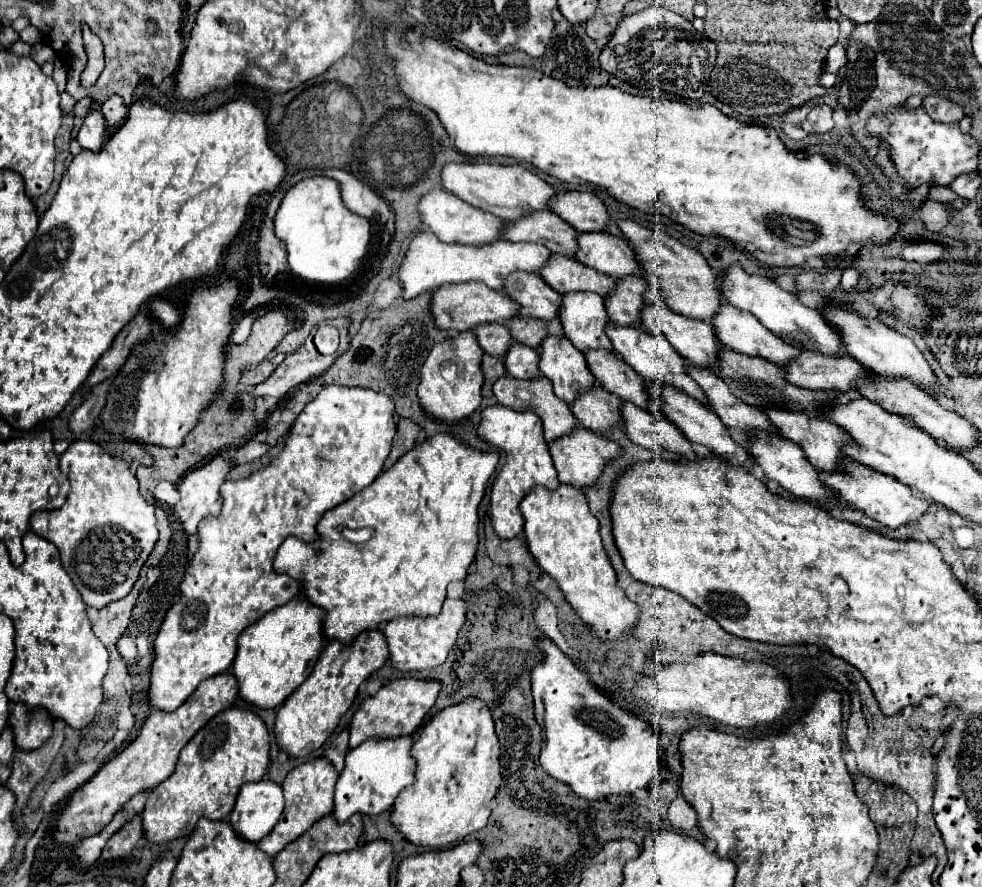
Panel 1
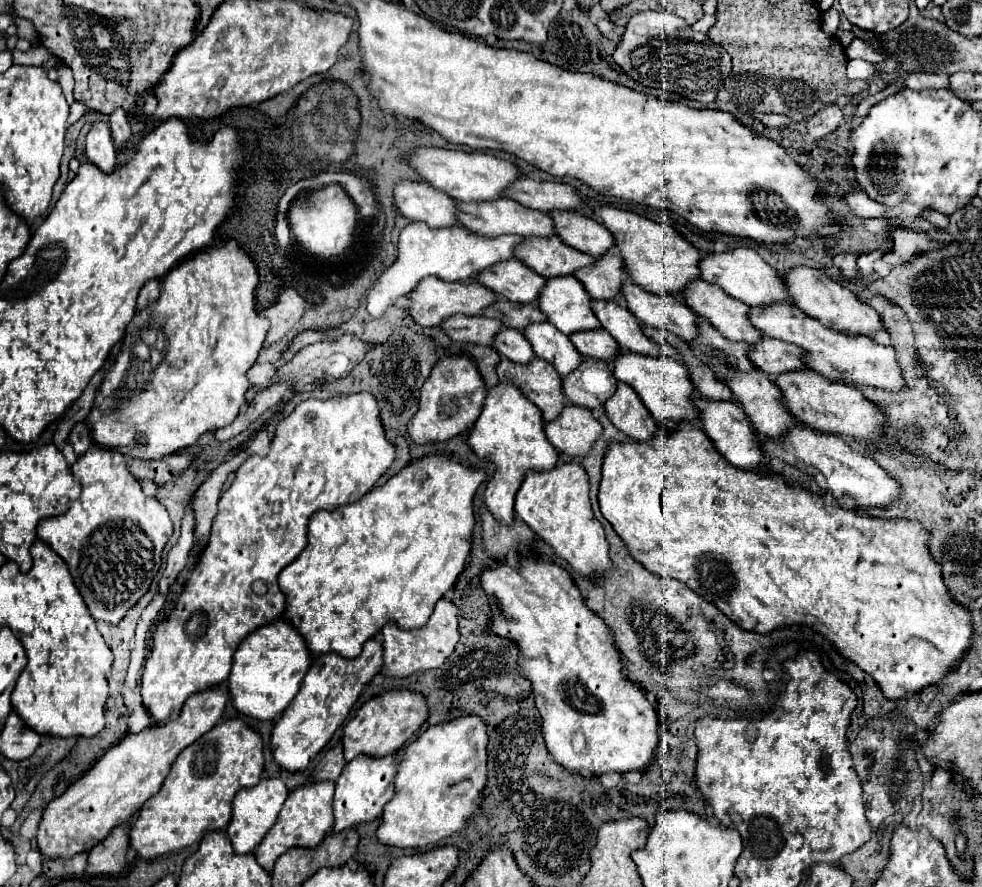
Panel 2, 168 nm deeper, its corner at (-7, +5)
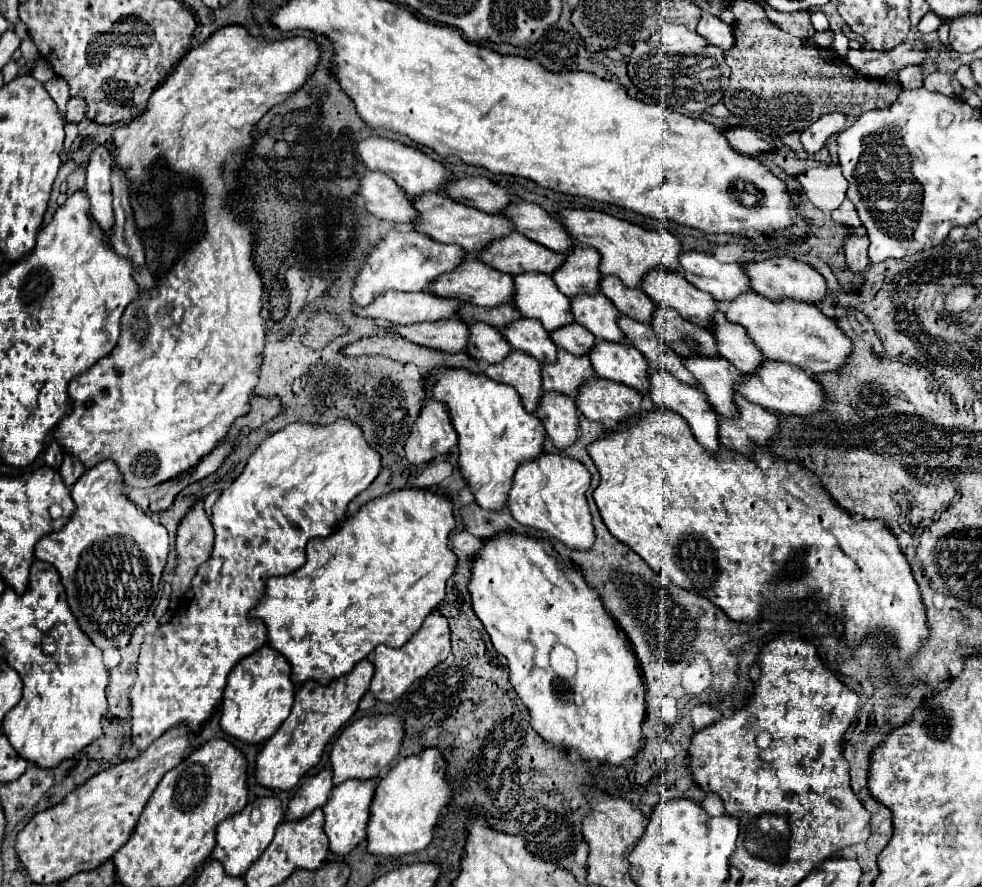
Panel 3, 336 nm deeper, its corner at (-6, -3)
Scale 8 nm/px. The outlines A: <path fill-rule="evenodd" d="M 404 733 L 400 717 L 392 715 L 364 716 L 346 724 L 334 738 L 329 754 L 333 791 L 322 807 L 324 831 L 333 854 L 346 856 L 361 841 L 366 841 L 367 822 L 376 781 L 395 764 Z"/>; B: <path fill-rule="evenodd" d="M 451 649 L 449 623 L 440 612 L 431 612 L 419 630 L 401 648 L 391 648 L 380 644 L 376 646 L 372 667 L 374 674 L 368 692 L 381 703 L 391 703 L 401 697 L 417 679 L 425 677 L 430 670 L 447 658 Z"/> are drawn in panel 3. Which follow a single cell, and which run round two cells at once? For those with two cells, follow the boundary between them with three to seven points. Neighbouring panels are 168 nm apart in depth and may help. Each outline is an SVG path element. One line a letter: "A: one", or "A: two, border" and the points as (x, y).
A: two, border (376, 780), (374, 778), (366, 780), (346, 779), (333, 787)
B: one

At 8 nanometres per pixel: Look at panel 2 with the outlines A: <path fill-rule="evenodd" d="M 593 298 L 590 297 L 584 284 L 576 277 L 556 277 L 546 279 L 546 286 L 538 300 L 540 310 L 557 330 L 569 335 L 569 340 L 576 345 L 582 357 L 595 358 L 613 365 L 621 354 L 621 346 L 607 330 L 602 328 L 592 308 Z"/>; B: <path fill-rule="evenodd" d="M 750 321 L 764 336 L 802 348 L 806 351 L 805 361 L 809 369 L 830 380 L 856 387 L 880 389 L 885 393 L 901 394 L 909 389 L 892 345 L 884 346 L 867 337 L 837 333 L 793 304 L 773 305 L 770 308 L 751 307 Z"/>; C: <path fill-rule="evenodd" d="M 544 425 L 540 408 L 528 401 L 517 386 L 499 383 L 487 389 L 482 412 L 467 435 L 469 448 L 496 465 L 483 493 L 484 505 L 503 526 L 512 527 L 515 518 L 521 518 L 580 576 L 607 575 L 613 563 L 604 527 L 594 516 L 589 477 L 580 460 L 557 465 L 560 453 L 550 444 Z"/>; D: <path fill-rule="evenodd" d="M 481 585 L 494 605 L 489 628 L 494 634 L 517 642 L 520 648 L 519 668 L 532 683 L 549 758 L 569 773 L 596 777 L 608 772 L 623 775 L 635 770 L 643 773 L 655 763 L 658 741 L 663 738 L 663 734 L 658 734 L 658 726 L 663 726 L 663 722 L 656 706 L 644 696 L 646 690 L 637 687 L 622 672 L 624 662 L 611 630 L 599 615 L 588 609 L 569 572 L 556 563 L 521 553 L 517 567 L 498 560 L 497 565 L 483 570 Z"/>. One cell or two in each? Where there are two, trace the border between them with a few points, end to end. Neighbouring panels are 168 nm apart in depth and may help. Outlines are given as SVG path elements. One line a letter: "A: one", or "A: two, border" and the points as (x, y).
A: two, border (601, 329), (580, 330), (569, 335)
B: one
C: two, border (556, 464), (546, 471), (531, 470), (523, 477), (513, 503), (517, 517)
D: one

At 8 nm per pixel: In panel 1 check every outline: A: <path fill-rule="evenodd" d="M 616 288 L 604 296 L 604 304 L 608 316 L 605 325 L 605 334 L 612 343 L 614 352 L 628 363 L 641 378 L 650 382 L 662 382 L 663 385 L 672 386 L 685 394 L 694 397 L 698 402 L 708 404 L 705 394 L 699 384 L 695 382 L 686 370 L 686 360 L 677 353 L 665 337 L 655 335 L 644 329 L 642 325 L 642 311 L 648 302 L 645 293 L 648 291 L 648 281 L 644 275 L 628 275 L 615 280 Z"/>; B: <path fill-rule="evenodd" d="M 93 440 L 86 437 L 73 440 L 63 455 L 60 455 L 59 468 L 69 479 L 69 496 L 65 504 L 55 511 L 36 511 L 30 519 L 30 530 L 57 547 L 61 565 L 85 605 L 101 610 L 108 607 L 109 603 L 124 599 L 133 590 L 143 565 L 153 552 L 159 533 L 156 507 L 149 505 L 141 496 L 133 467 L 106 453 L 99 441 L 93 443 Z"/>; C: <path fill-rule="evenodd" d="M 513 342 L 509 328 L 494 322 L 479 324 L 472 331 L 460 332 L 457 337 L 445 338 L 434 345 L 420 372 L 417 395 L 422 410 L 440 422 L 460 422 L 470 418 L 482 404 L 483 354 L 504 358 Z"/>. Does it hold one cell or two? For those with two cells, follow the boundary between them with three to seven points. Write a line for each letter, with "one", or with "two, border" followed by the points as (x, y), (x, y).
A: two, border (608, 320), (610, 319), (624, 326), (640, 326), (643, 328)
B: one
C: two, border (472, 331), (478, 346), (484, 353)

